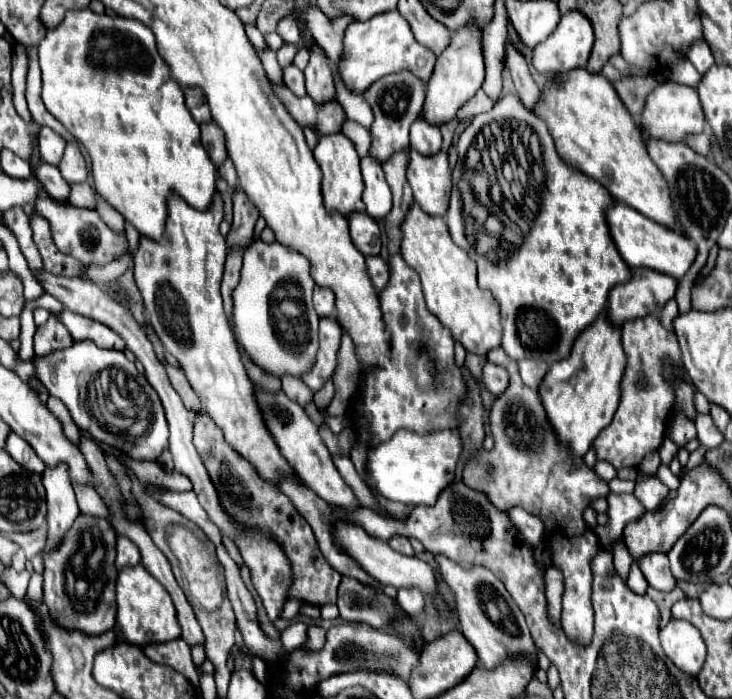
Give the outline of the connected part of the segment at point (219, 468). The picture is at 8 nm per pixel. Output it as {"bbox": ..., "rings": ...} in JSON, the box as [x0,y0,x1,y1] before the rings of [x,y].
{"bbox":[190,411,342,605],"rings":[[[204,411],[190,413],[190,415],[192,415],[192,425],[194,425],[196,451],[202,463],[206,465],[210,479],[214,481],[224,501],[222,505],[226,505],[226,511],[238,523],[274,533],[274,537],[278,539],[278,543],[282,543],[286,555],[290,557],[292,567],[294,567],[294,585],[290,587],[290,597],[304,599],[306,603],[312,603],[312,605],[334,603],[342,575],[334,567],[330,567],[330,563],[320,553],[316,535],[312,527],[306,523],[306,519],[294,509],[292,501],[274,483],[262,481],[254,465],[246,461],[232,445],[228,445],[222,429]]]}

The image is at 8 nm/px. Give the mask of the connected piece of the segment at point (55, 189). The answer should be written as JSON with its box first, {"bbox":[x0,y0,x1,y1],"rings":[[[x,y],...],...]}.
{"bbox":[34,161,70,199],"rings":[[[38,161],[34,173],[36,173],[36,179],[42,181],[42,185],[44,185],[44,189],[50,193],[50,197],[66,197],[66,199],[68,199],[70,187],[68,187],[68,183],[62,179],[62,175],[60,175],[60,171],[58,171],[56,167],[48,165],[46,161]]]}

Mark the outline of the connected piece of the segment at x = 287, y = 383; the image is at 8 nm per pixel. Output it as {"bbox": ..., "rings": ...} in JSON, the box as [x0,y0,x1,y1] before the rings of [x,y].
{"bbox":[282,375,312,405],"rings":[[[284,375],[282,377],[282,389],[286,393],[290,393],[290,397],[294,397],[296,403],[300,405],[306,405],[306,401],[312,399],[312,391],[302,383],[302,379],[298,377],[292,377],[292,375]]]}

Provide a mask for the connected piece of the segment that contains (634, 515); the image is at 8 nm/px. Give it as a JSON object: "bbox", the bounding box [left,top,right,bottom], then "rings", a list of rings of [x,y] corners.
{"bbox":[596,493,644,545],"rings":[[[608,493],[608,517],[610,523],[606,527],[596,527],[602,545],[606,545],[612,539],[618,539],[622,535],[622,529],[630,521],[638,521],[644,515],[644,505],[636,499],[636,495],[616,495]]]}

